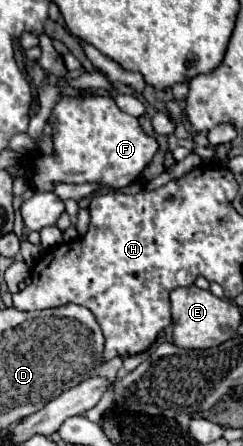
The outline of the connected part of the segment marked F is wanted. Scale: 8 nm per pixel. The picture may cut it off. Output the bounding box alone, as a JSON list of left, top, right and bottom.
[34,97,158,191]

